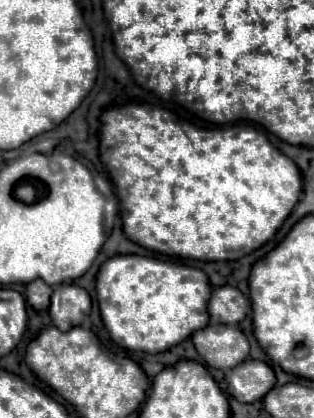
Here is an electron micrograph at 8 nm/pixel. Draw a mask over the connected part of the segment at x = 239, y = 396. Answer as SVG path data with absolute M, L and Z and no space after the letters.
M244 360L224 376L224 390L238 402L256 402L274 386L272 368L262 360Z

